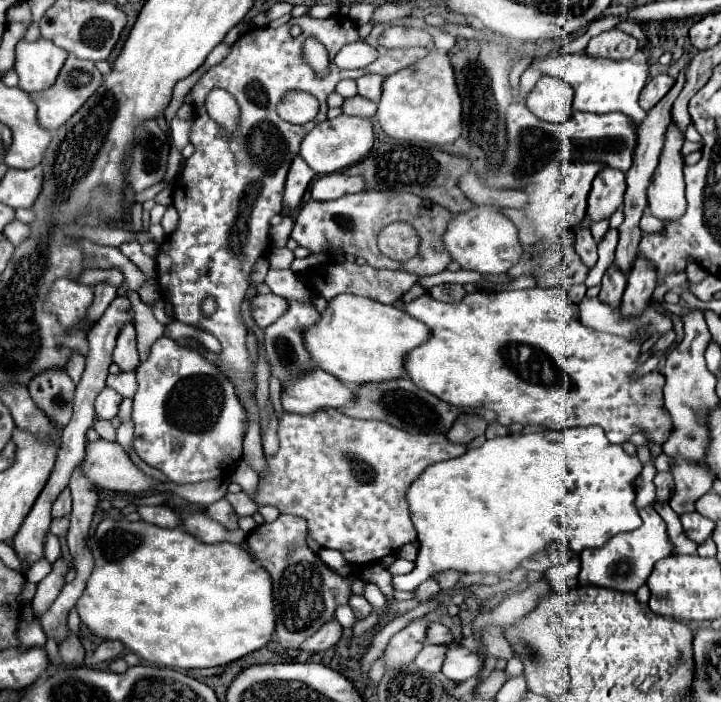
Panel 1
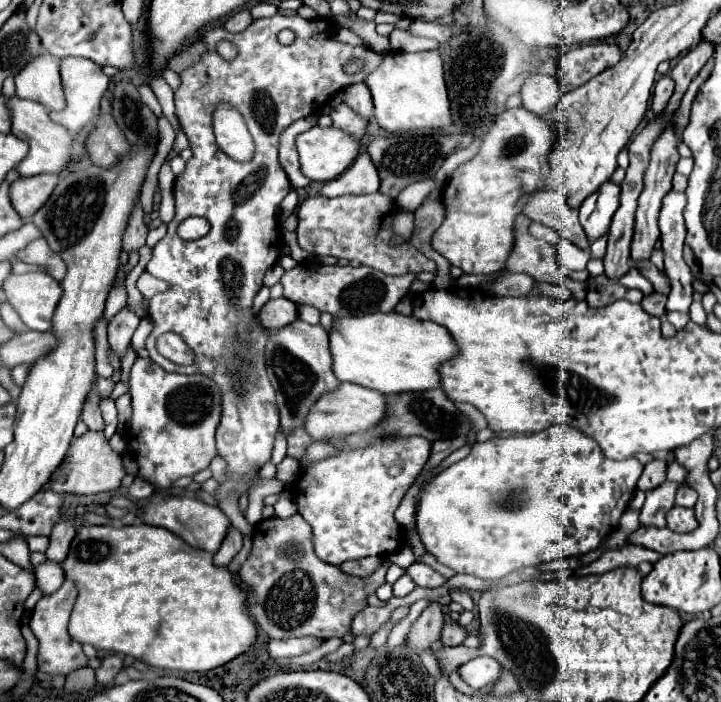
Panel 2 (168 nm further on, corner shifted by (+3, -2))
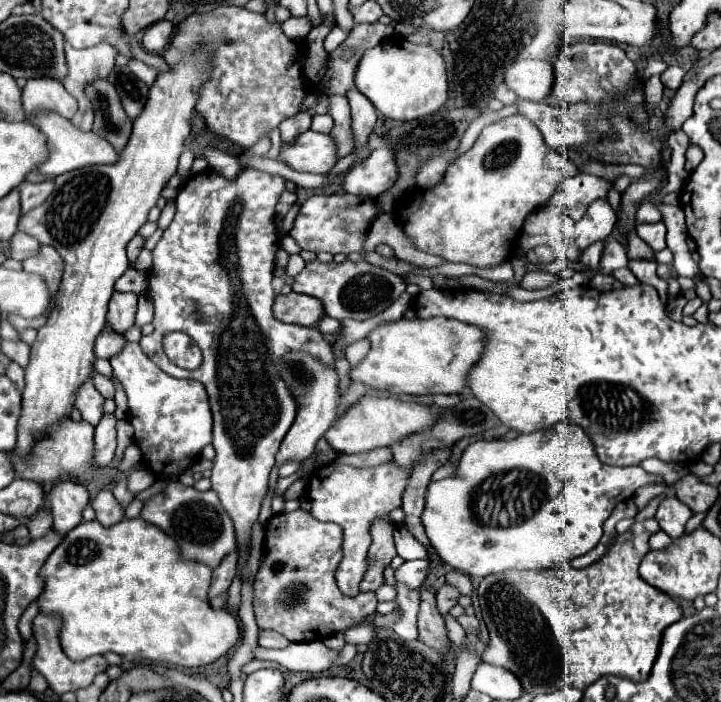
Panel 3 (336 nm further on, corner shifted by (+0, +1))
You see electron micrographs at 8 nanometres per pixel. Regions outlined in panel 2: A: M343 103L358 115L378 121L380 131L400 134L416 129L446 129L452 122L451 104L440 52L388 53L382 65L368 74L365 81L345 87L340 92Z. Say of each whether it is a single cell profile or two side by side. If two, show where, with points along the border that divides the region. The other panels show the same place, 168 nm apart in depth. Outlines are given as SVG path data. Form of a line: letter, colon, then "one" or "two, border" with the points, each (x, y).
A: two, border (363, 81), (371, 95), (374, 107), (373, 118)

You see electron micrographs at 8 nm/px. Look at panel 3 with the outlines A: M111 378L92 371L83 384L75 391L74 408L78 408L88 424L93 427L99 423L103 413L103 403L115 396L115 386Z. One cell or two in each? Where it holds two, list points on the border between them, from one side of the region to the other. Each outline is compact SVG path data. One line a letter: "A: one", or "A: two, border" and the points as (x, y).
A: two, border (96, 373), (92, 376), (92, 384), (105, 399)

